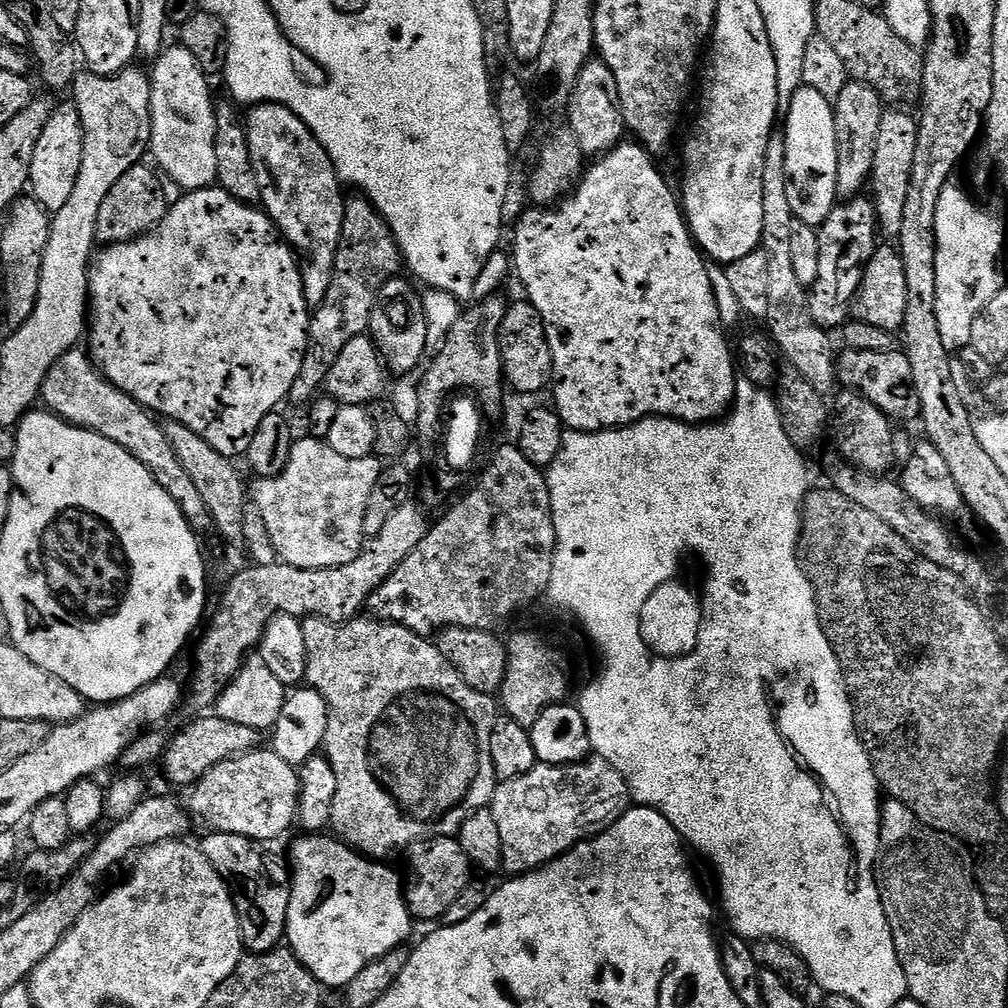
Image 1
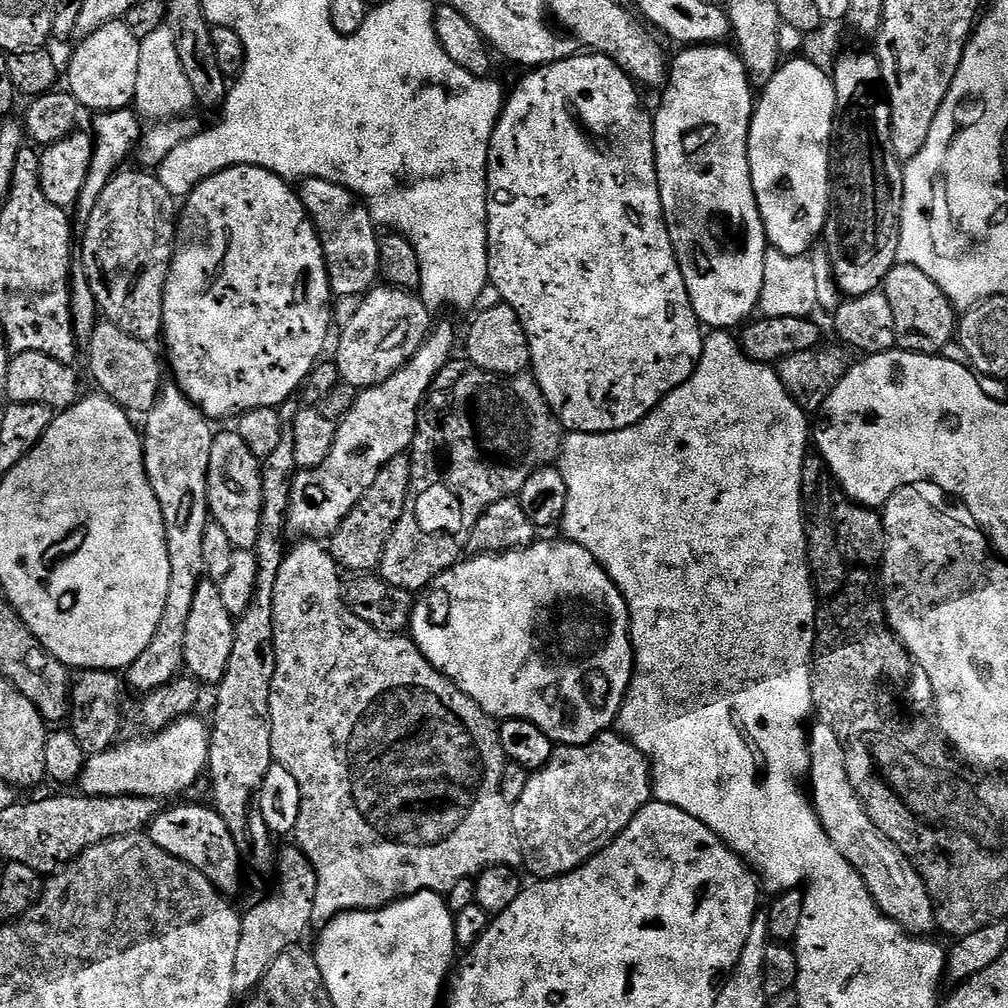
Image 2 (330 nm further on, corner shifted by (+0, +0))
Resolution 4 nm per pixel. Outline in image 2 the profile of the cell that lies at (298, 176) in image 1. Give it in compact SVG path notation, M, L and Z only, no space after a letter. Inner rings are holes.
M317 176L303 181L299 185L298 195L308 211L308 217L312 219L312 225L316 227L333 297L363 297L377 283L380 274L380 236L377 225L372 223L371 214L352 192Z

